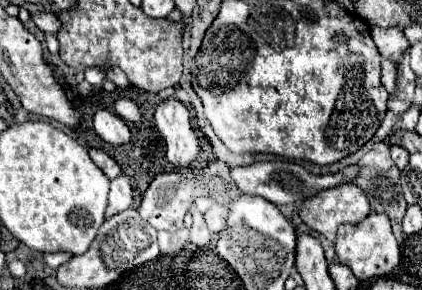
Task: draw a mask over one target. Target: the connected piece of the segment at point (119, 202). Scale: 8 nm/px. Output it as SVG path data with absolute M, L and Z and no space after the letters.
M125 175L117 177L115 181L111 181L111 193L109 193L109 205L107 205L107 211L105 211L105 217L111 217L111 215L117 215L125 209L129 209L133 203L133 189L131 189L131 183Z

